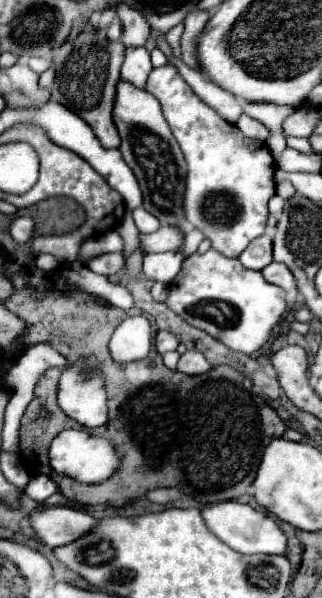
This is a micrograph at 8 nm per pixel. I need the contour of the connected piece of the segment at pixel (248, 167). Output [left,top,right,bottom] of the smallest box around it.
[145,65,275,257]

